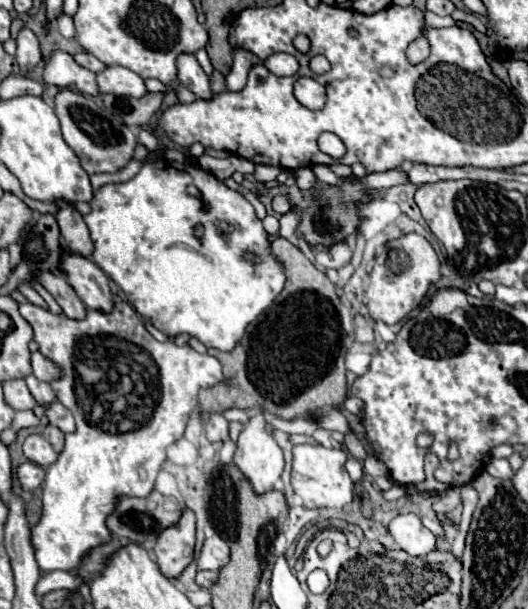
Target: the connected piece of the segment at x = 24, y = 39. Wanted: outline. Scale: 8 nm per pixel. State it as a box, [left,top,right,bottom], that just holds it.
[16,27,42,73]

